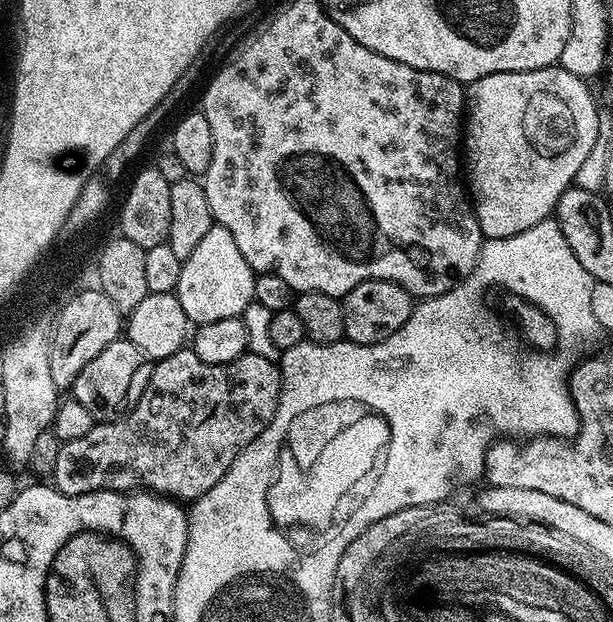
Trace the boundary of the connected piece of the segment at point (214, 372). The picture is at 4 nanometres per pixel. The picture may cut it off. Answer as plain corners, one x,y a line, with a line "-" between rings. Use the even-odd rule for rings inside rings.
181,350
170,358
157,360
152,369
152,377
148,383
148,388
144,391
144,399
141,400
135,410
128,413
126,418
93,423
90,434
86,434
83,438
74,438
74,442
63,442
59,445
60,449
56,452
56,469
52,472
53,478
56,479
53,480
54,487
67,496
89,496
92,492
130,494
140,489
147,490
152,494
172,494
168,492
172,492
177,488
178,491
184,492
188,502
194,502
199,496
209,492
228,473
232,463
236,461
237,456
245,446
252,443
260,433
268,429
268,424
276,413
276,407
280,404
281,383
277,361
267,360
264,357
251,354
242,355
237,360
229,362
229,364
207,364
202,362
202,358
198,358
198,354
191,350
-
172,476
181,476
184,480
180,480
176,484
176,480

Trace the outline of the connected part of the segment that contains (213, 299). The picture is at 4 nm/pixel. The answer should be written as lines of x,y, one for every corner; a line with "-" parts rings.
213,223
206,238
198,242
194,254
181,263
174,294
182,302
182,310
186,310
189,321
196,326
240,316
244,312
256,295
256,276
242,256
242,250
238,248
238,242
230,230

